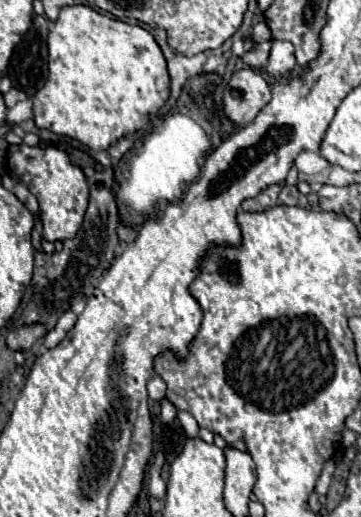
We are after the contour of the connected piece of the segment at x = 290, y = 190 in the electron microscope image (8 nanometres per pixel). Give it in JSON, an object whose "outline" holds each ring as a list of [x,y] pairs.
{"outline":[[[284,185],[278,195],[278,201],[283,205],[298,205],[298,197],[300,191],[296,189],[296,185]]]}

